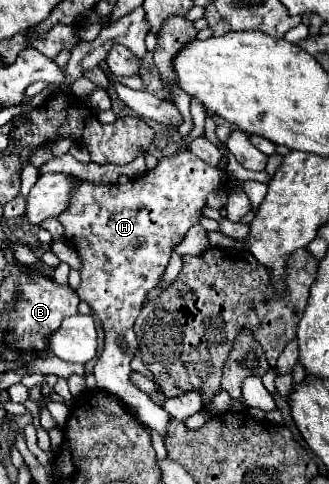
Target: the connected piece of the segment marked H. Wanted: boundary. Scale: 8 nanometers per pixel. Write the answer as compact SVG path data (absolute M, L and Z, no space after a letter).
M185 149L169 159L161 159L153 171L147 171L143 177L131 179L125 185L91 185L89 181L81 181L69 207L57 217L65 227L65 239L77 251L93 253L93 263L83 259L85 267L81 267L77 295L99 315L105 331L103 355L97 359L93 371L97 389L121 397L127 407L137 411L141 423L159 431L163 437L169 413L155 405L139 387L131 385L131 359L139 353L133 323L147 301L147 293L159 285L175 245L179 245L185 233L199 223L207 195L219 189L223 179L227 179L225 171L209 167Z

